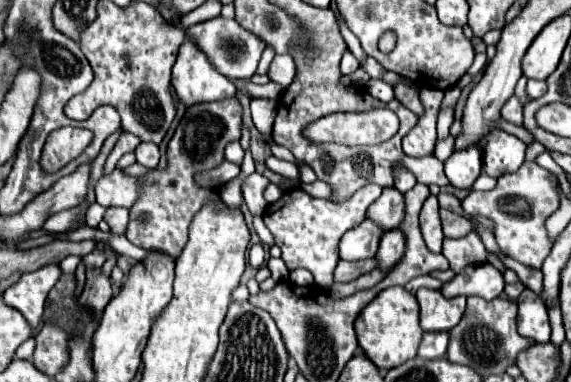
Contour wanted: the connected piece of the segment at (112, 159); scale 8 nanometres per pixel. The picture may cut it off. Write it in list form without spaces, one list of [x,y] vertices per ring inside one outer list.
[[[123,132],[120,135],[110,155],[108,156],[105,162],[105,167],[111,166],[113,169],[115,169],[117,162],[123,156],[123,154],[127,152],[133,152],[135,148],[140,144],[140,142],[140,139],[135,135]]]

